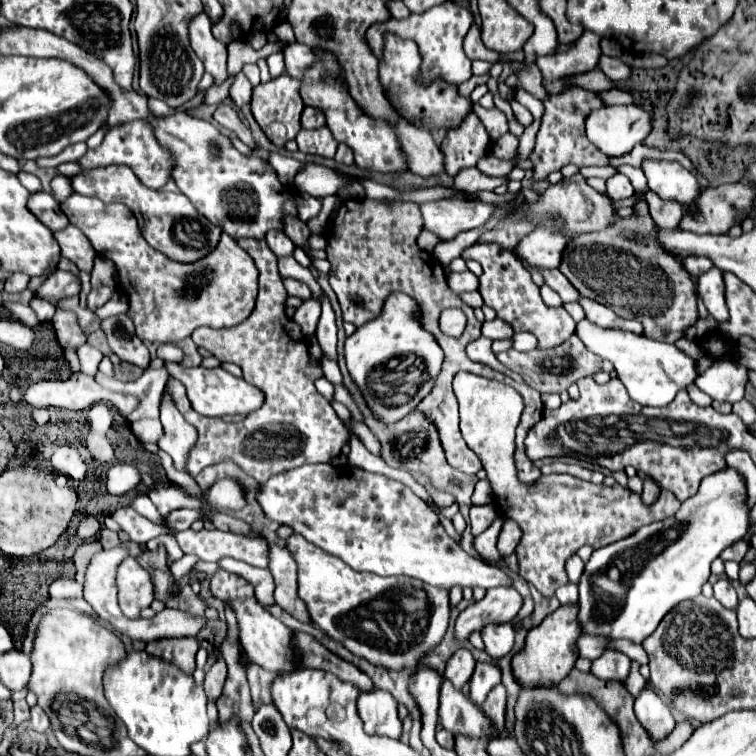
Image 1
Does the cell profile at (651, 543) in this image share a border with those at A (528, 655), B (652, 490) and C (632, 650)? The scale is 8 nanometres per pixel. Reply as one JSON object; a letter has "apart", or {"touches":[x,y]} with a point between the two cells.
{"A":{"touches":[578,619]},"B":"apart","C":{"touches":[628,639]}}

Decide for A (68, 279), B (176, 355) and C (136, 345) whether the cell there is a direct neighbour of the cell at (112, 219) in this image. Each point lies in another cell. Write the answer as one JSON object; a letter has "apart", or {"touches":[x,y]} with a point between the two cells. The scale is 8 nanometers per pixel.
{"A":"apart","B":{"touches":[168,342]},"C":{"touches":[134,328]}}

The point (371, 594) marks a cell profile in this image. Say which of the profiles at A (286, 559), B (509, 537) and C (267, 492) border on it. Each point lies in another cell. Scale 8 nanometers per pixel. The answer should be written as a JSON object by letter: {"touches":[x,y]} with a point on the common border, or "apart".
{"A":{"touches":[297,583]},"B":"apart","C":{"touches":[366,572]}}

